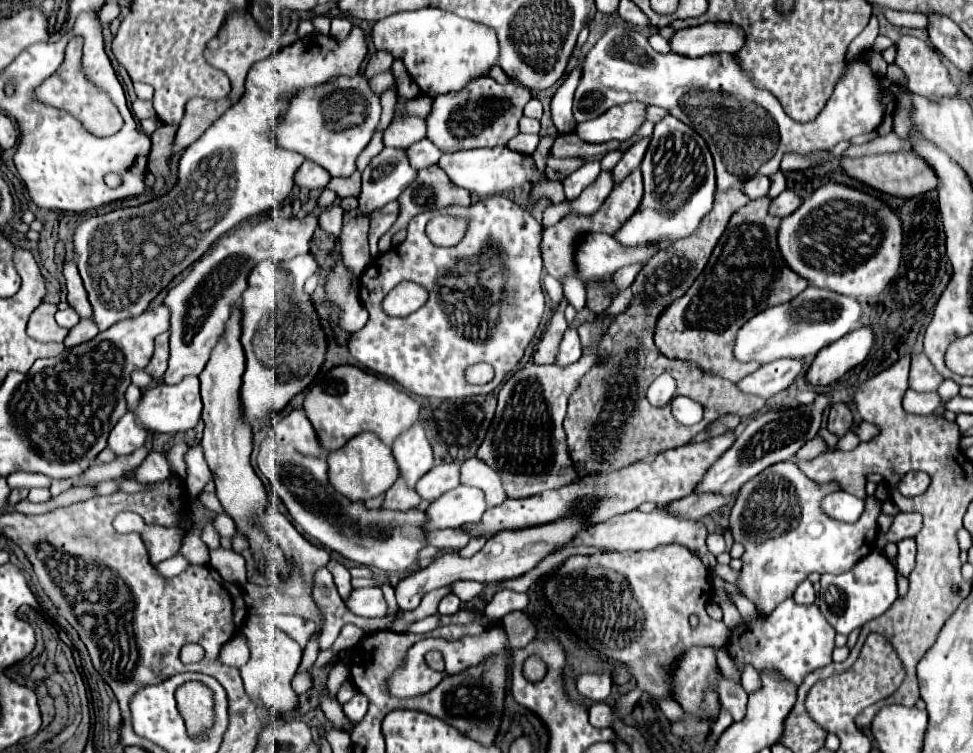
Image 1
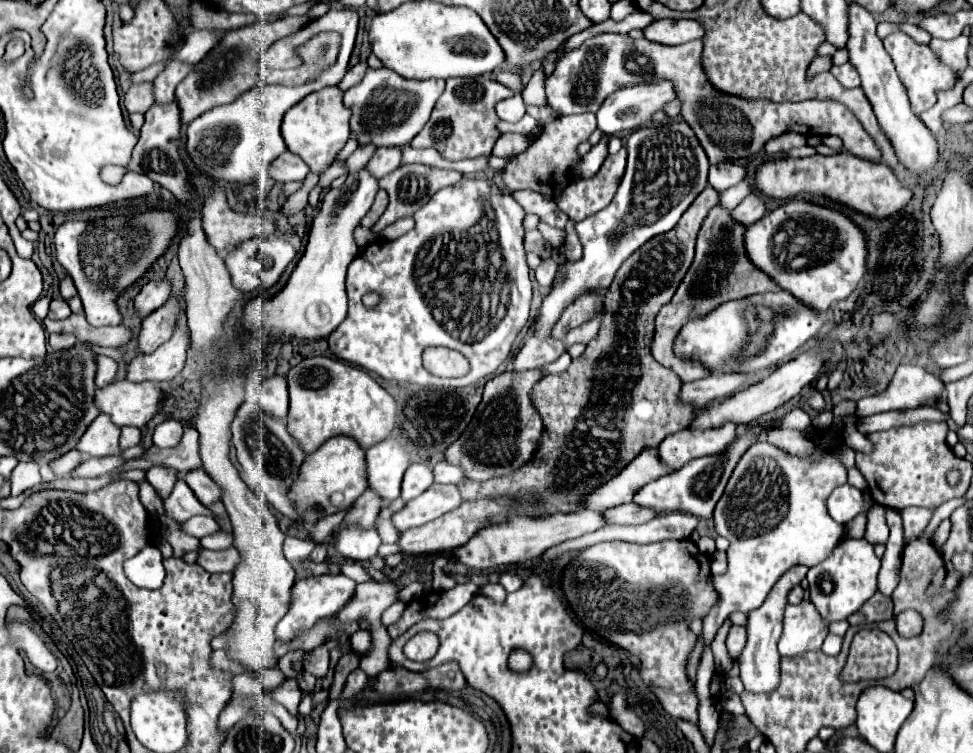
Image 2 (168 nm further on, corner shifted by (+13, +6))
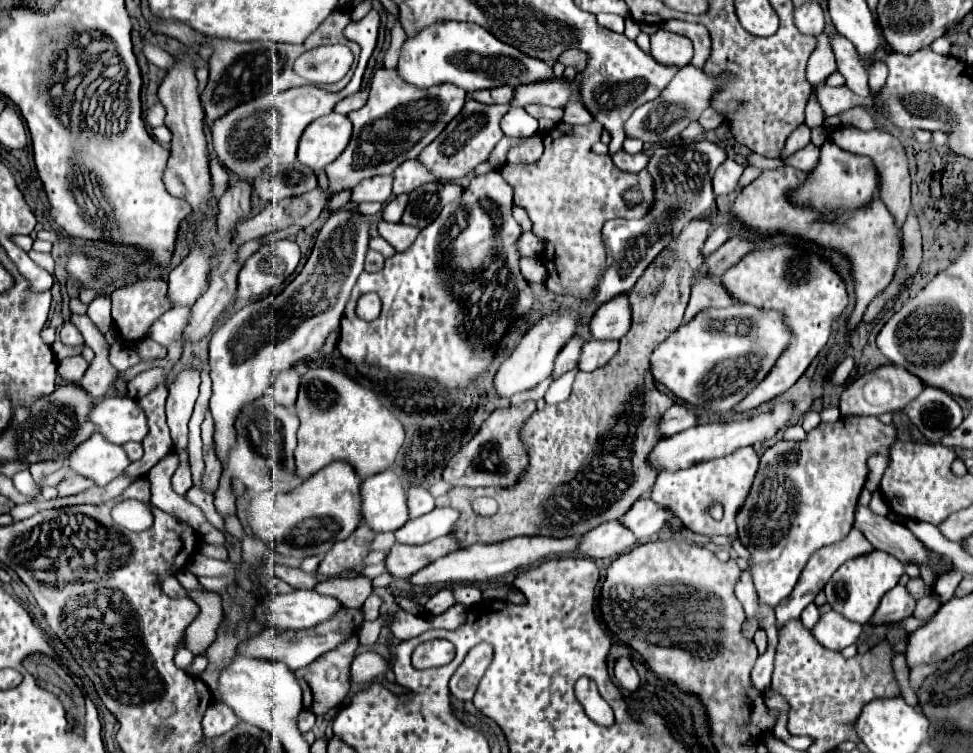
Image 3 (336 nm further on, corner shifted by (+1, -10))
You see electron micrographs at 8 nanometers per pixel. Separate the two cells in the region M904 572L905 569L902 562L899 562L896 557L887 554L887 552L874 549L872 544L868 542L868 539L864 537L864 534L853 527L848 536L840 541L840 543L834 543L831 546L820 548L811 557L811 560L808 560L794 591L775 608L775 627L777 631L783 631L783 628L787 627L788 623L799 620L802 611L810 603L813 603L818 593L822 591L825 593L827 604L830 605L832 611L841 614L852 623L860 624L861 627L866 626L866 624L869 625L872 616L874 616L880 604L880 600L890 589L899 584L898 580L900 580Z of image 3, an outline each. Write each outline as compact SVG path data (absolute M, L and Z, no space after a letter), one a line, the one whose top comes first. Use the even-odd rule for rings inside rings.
M853 527L848 536L840 541L840 543L834 543L831 546L823 547L820 548L819 551L816 551L815 555L811 557L811 560L808 560L806 567L804 567L794 591L775 608L775 627L777 631L783 631L783 628L787 627L788 623L800 619L802 611L805 610L810 603L814 602L819 592L824 591L826 583L832 579L832 575L834 575L834 572L836 572L842 564L856 559L858 556L870 554L873 550L875 549L872 544L868 542L868 539L864 537L864 534Z
M875 549L870 554L858 556L858 558L842 564L834 572L832 579L826 583L823 592L832 611L841 614L852 623L860 624L862 627L871 623L880 600L890 589L899 584L898 580L904 572L904 565L896 557Z

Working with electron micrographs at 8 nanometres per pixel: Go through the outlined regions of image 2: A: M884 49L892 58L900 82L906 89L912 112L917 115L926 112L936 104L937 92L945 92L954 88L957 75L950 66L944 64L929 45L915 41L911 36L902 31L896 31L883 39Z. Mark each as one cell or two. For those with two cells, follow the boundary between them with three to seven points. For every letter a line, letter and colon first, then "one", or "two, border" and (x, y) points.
A: one

